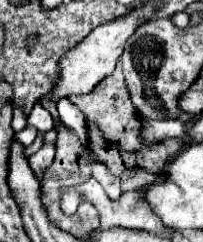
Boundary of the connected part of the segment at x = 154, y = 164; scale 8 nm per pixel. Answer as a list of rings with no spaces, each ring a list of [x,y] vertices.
[[[121,60],[117,62],[117,68],[113,74],[103,78],[89,94],[81,94],[75,98],[69,98],[87,118],[87,128],[89,128],[89,148],[91,152],[111,170],[115,172],[115,160],[121,160],[125,170],[133,168],[143,168],[147,172],[163,172],[163,166],[185,146],[183,140],[179,138],[169,138],[159,144],[147,144],[141,140],[139,130],[141,122],[137,116],[137,110],[131,106],[129,92],[123,80],[123,68]]]

